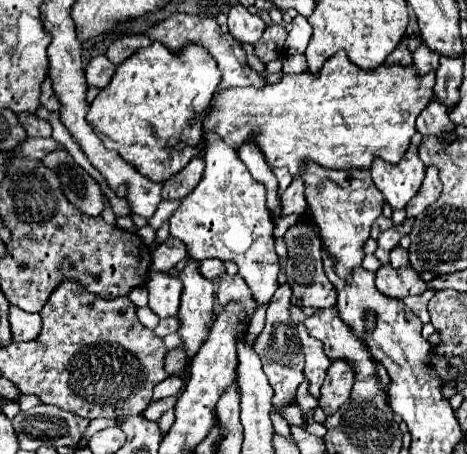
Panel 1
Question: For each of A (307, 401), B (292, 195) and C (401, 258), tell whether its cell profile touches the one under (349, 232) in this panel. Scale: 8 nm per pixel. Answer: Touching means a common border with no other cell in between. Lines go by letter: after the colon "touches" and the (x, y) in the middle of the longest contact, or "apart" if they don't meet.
A: apart
B: touches (304, 193)
C: apart

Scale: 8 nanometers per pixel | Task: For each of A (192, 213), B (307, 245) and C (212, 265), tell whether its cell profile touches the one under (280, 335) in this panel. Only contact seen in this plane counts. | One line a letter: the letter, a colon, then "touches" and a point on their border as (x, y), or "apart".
A: touches (273, 294)
B: touches (292, 292)
C: apart

